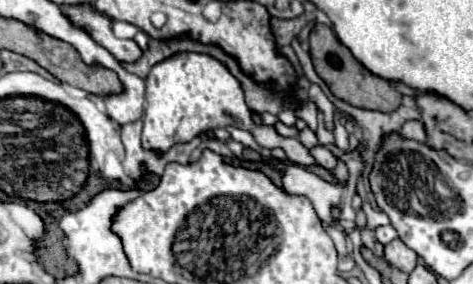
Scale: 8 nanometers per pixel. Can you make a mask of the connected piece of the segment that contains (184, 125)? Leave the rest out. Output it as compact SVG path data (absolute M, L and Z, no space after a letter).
M177 52L149 70L147 76L147 94L145 94L145 116L143 116L143 148L151 148L155 152L165 152L173 144L189 142L201 132L235 126L241 122L243 130L253 132L253 138L263 148L281 148L287 154L287 160L311 166L315 164L309 150L295 138L281 136L275 126L259 126L251 120L249 106L245 104L243 88L239 80L227 70L223 62L209 54L197 52Z

